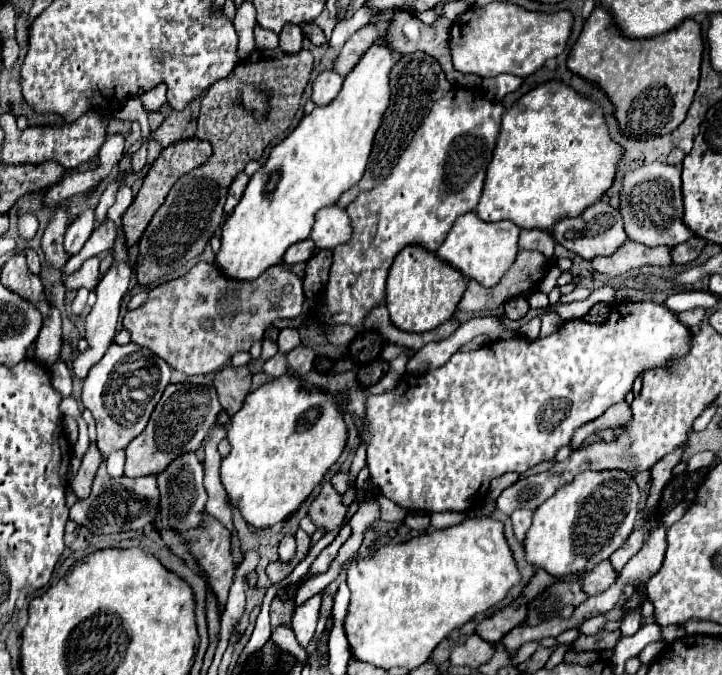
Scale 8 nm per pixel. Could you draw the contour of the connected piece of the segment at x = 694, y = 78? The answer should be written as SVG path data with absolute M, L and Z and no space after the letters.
M596 6L590 18L584 22L582 34L572 46L566 66L572 74L582 76L592 84L598 84L598 88L606 92L608 100L614 106L614 118L618 122L620 134L636 140L652 140L654 136L666 136L674 132L684 122L698 86L700 60L702 60L702 34L700 26L694 20L684 20L678 28L654 38L630 40L624 38L620 30L614 26L610 12L602 6Z

